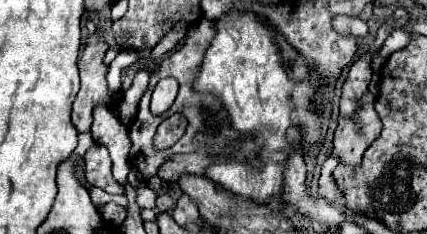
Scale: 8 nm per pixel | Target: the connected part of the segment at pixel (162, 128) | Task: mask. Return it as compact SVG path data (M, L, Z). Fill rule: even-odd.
M172 115L168 119L164 119L158 125L158 131L154 135L154 147L156 151L164 151L170 149L186 131L186 119L182 115Z

